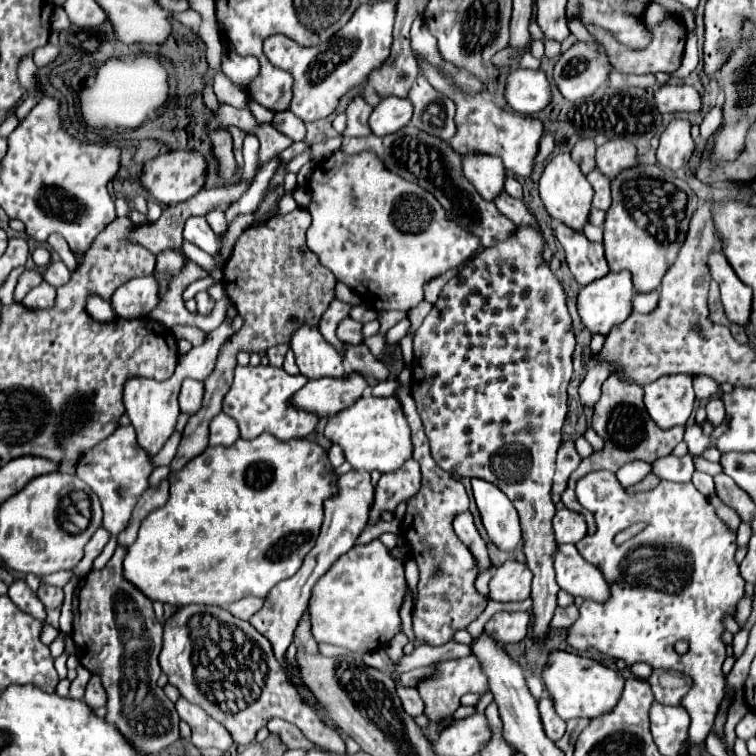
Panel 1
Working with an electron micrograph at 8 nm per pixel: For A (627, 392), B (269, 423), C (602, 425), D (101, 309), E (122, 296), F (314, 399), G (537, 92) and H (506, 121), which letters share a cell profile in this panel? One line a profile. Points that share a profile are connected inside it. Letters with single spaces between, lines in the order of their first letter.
A C
B
D
E
F
G
H

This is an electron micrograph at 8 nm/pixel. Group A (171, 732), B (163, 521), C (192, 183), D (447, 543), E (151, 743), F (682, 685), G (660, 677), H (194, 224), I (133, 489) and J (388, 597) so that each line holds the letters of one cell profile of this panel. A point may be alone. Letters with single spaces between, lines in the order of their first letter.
A E
B
C
D
F G
H
I
J

